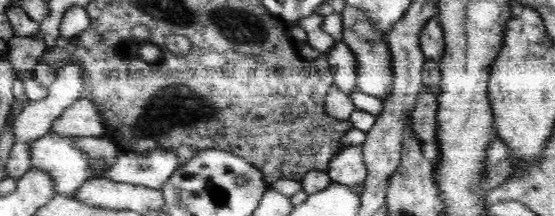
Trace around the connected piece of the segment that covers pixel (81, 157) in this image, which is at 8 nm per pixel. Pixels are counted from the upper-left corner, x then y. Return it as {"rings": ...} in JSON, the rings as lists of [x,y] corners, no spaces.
{"rings":[[[46,133],[39,139],[29,142],[31,168],[41,170],[52,179],[55,192],[69,197],[75,195],[78,187],[92,177],[102,177],[111,167],[109,164],[91,164],[89,158],[71,141],[70,136]]]}

